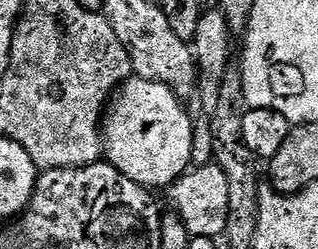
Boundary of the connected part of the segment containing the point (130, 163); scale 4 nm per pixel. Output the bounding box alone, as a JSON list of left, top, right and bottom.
[102,76,194,191]

